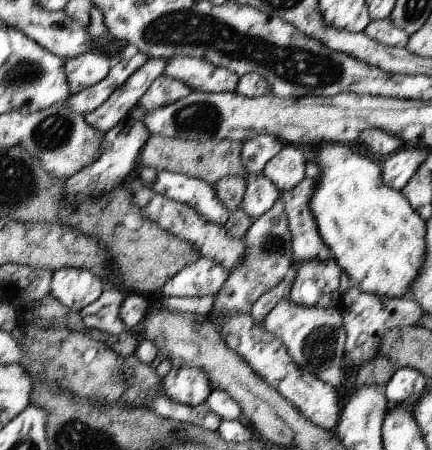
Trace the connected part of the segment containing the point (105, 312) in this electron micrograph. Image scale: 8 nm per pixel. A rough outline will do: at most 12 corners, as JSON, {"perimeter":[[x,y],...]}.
{"perimeter":[[105,286],[79,311],[86,329],[126,331],[120,308],[128,290]]}

